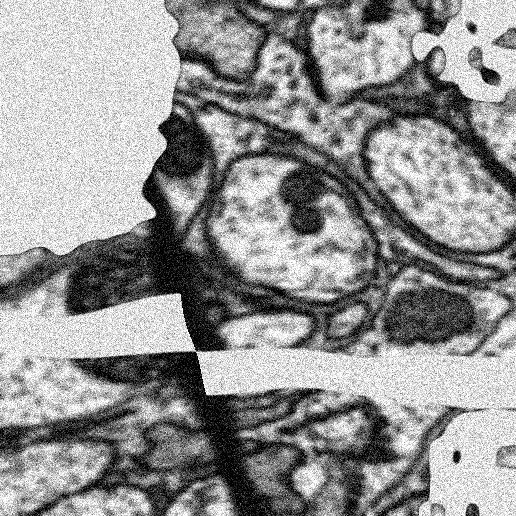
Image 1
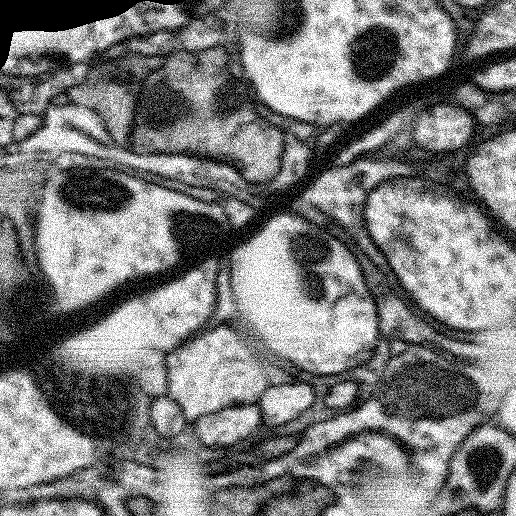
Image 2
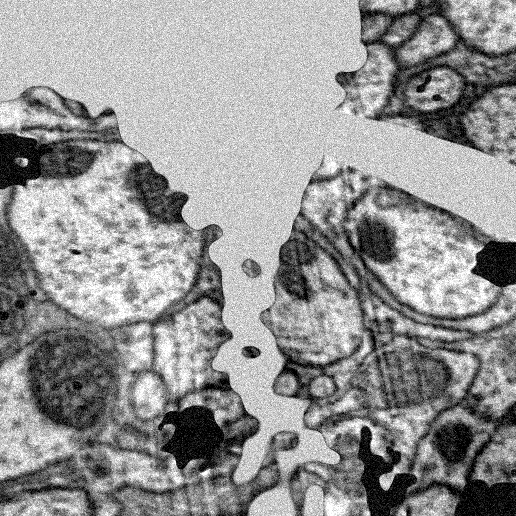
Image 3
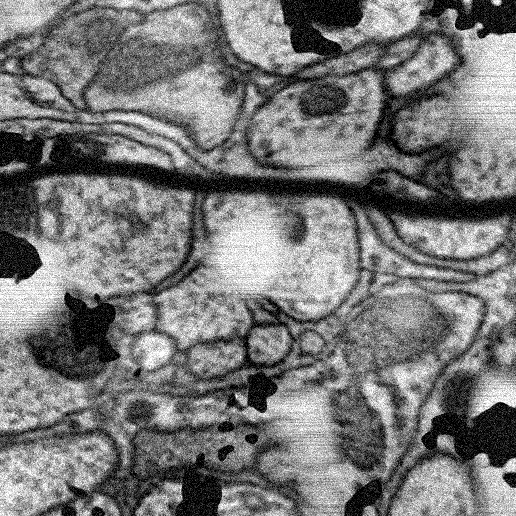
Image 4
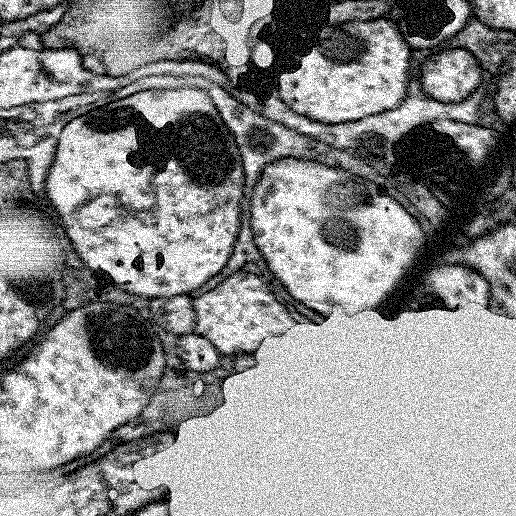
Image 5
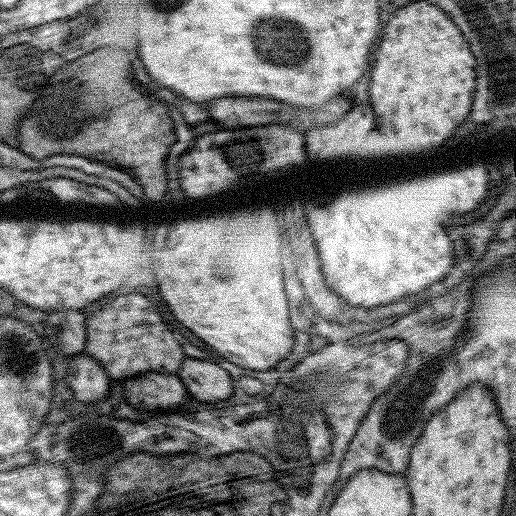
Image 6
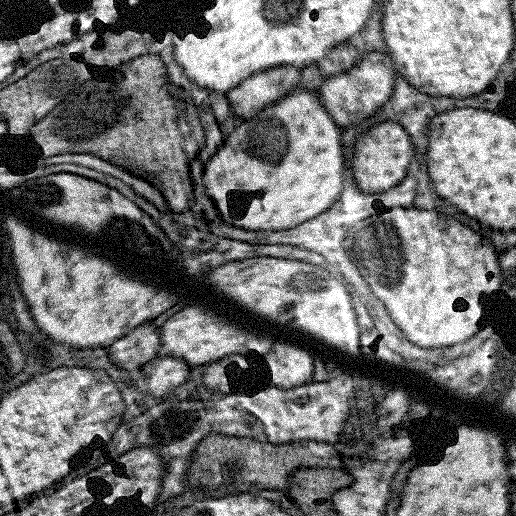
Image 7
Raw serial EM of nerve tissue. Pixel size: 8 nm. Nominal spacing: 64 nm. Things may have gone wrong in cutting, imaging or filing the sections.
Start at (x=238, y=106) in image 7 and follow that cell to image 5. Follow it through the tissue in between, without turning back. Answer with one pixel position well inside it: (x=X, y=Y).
(x=349, y=11)

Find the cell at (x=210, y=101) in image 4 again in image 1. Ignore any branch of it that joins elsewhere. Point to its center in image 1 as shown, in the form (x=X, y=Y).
(x=177, y=10)

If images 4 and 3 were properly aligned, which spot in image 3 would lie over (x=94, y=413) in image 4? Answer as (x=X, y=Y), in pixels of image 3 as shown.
(x=81, y=463)

